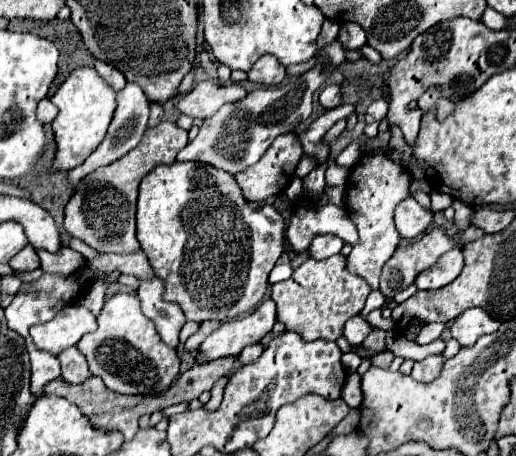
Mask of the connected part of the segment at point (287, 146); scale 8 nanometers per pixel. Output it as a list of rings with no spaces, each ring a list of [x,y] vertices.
[[[294,133],[276,137],[256,165],[248,167],[244,173],[236,173],[235,179],[244,197],[248,201],[264,201],[278,195],[292,179],[300,157],[302,147]]]

